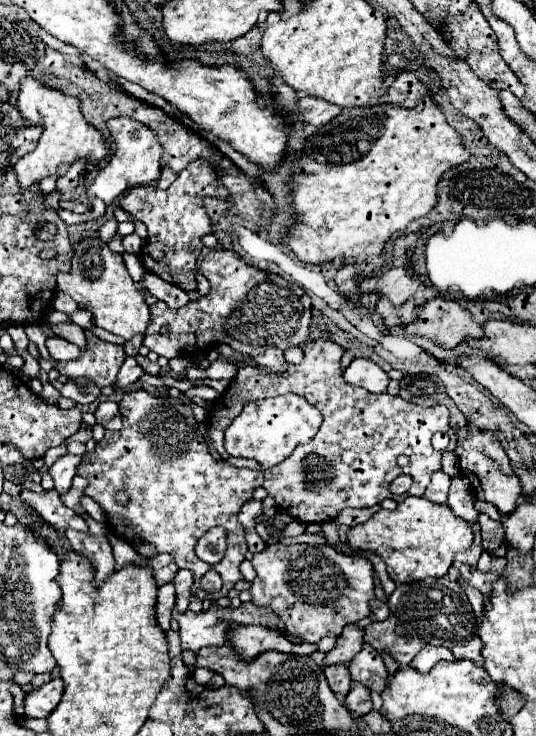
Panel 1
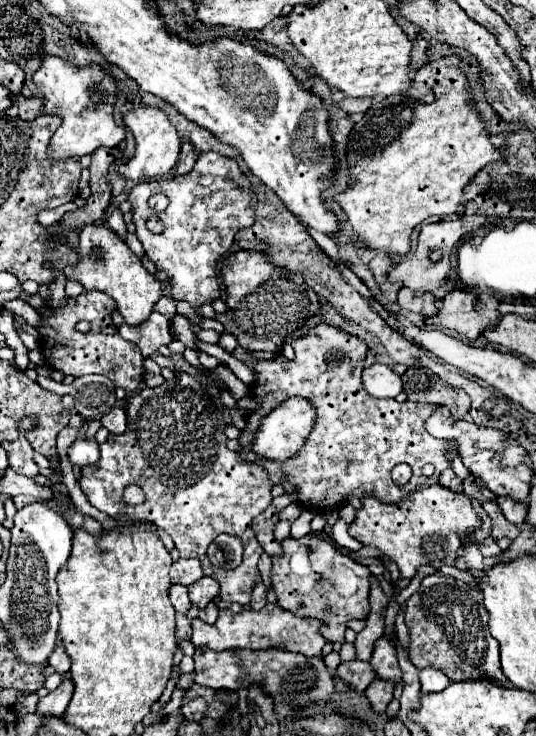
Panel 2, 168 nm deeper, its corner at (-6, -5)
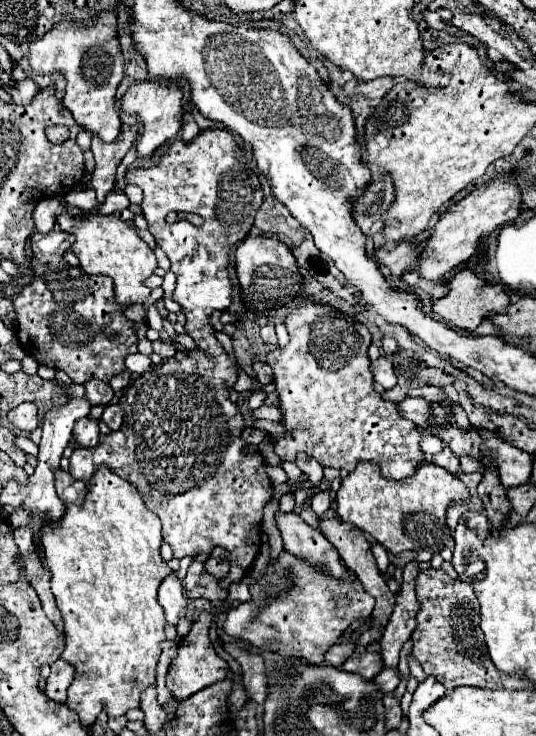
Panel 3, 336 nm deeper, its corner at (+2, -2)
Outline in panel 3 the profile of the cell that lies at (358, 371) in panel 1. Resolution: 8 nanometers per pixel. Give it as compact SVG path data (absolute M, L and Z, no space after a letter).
M380 356L378 360L372 362L372 374L374 374L374 382L384 386L386 390L396 386L396 374L392 370L392 362L386 356Z

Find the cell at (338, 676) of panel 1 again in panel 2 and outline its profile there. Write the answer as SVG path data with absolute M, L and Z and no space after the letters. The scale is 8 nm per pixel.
M346 661L338 665L338 677L350 683L356 691L366 691L366 687L376 679L374 669L366 661Z

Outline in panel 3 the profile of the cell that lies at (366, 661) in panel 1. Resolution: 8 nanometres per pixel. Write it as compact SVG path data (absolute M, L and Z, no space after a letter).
M410 562L404 568L400 592L396 594L396 604L392 616L378 640L380 658L384 668L396 668L400 650L414 630L414 612L418 612L418 600L414 592L414 576L418 574L418 562Z

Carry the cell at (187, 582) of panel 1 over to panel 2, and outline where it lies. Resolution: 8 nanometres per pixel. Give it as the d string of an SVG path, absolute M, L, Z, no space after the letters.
M202 577L200 581L188 585L188 591L190 591L190 601L192 601L192 605L196 605L198 609L204 609L212 599L218 597L220 585L218 585L218 581L212 579L212 577Z

